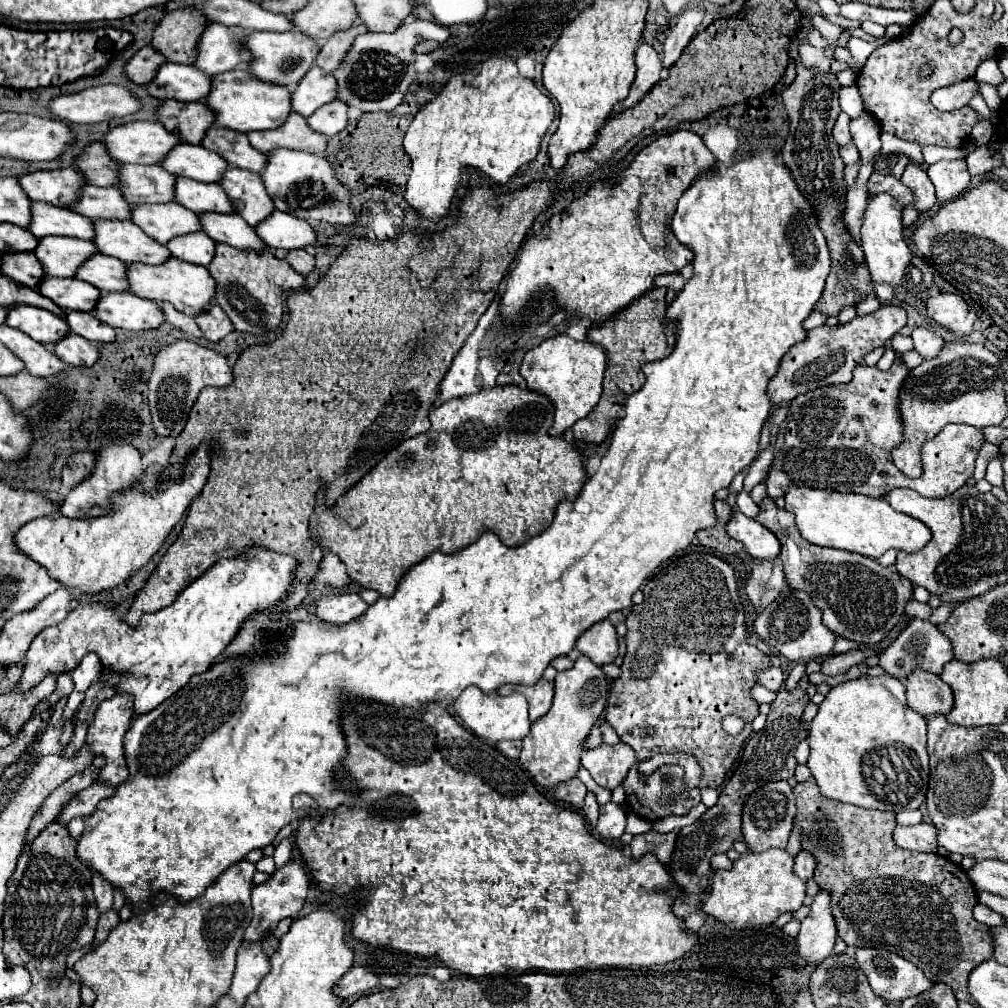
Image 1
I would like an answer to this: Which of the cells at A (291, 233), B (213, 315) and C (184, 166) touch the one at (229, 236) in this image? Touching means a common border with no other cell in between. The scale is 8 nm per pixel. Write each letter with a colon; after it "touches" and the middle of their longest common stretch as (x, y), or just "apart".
A: touches (261, 237)
B: apart
C: apart

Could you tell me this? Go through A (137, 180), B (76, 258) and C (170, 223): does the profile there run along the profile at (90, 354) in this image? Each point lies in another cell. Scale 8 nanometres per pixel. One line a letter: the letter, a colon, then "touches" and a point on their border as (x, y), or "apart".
A: apart
B: apart
C: apart

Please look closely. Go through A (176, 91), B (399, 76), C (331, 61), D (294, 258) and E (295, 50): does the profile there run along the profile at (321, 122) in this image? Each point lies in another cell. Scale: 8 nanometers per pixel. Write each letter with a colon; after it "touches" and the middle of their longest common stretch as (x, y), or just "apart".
A: apart
B: touches (343, 101)
C: apart
D: apart
E: apart

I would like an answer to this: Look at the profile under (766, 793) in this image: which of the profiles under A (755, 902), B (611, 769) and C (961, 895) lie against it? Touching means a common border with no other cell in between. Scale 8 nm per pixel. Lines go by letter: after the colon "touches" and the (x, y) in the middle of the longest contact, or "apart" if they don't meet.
A: touches (766, 849)
B: apart
C: touches (795, 807)

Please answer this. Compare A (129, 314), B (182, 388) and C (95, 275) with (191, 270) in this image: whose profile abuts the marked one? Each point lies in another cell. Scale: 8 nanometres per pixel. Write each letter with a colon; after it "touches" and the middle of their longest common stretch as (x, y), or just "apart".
A: touches (143, 297)
B: apart
C: touches (127, 277)

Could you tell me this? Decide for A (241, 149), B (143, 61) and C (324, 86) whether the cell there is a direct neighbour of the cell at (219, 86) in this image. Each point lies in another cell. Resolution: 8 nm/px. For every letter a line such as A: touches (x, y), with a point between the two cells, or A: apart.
A: touches (230, 129)
B: apart
C: touches (290, 101)

